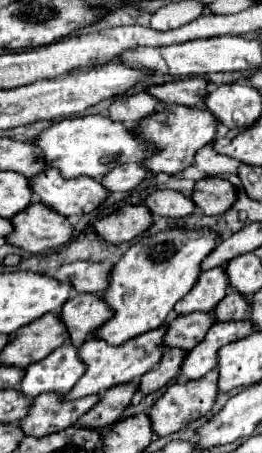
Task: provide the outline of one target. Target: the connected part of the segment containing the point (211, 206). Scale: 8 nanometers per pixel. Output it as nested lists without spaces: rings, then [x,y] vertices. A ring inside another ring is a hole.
[[[205,177],[197,181],[193,191],[193,203],[203,209],[205,215],[221,215],[237,201],[237,189],[221,177]]]

